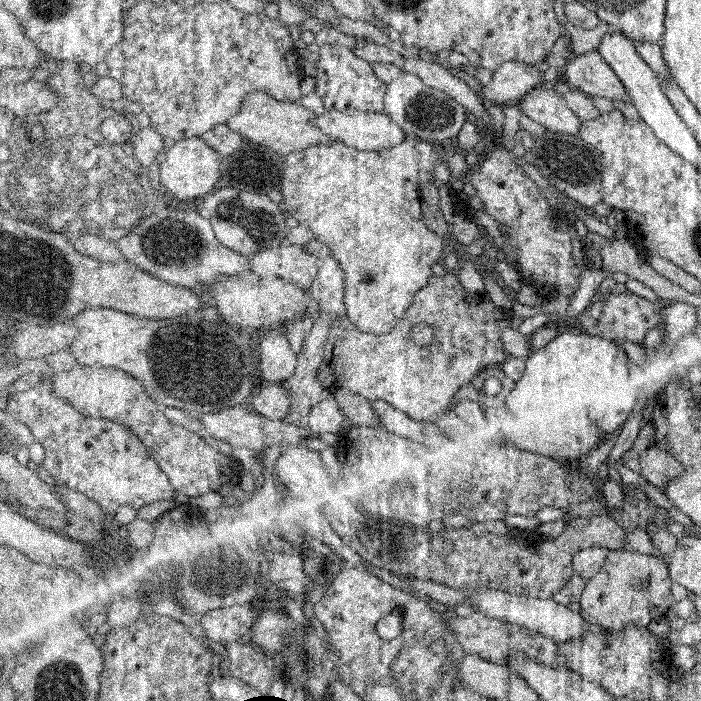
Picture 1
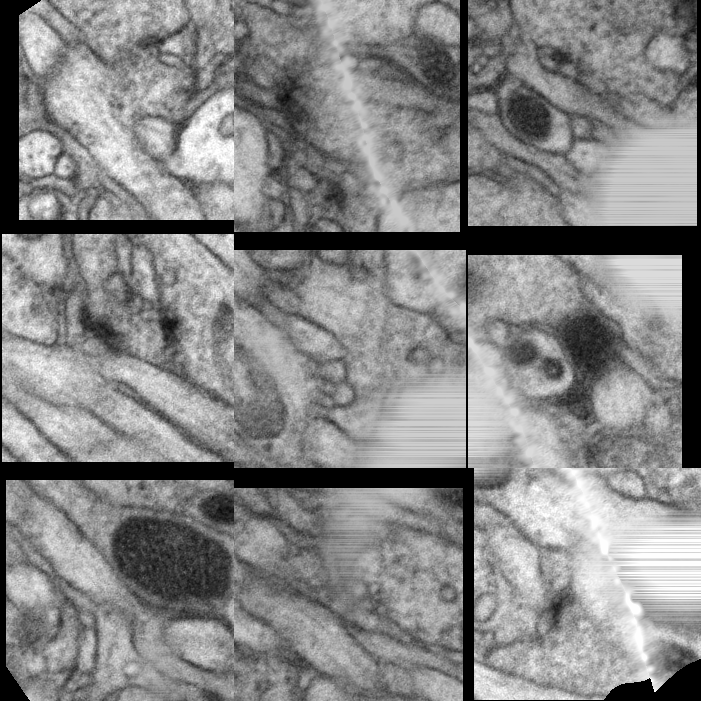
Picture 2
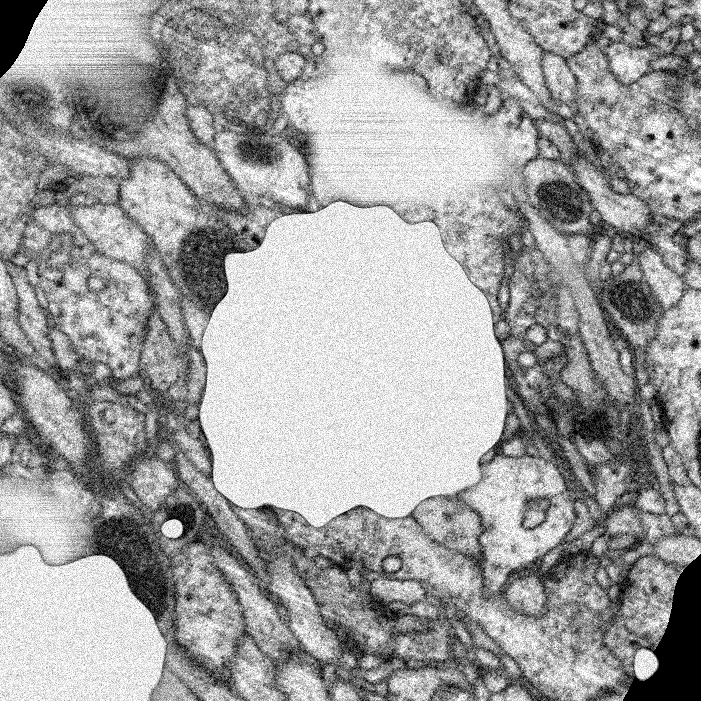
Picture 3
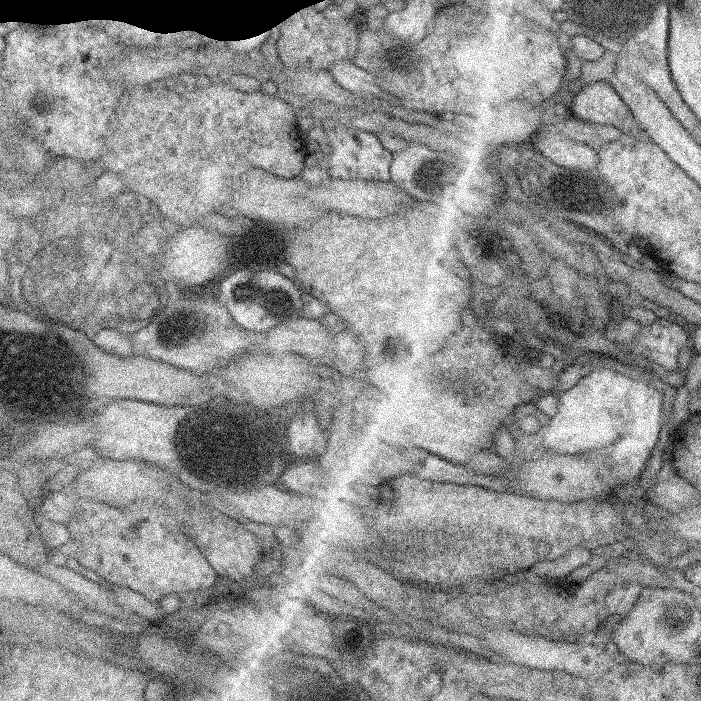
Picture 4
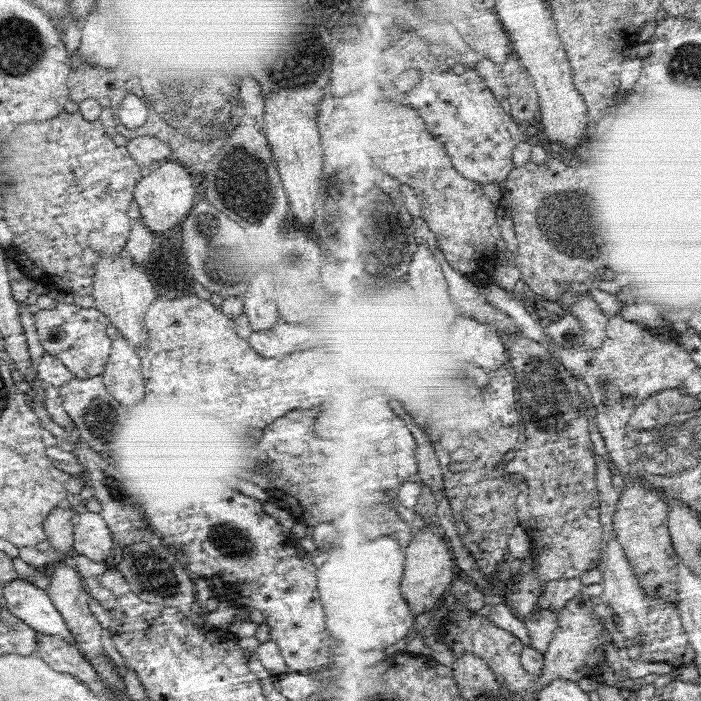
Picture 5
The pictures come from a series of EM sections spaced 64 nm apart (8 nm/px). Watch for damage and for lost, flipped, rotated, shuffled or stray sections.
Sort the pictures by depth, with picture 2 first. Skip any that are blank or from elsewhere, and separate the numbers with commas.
2, 3, 4, 1, 5

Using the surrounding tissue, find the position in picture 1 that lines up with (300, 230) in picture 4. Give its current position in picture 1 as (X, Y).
(289, 154)

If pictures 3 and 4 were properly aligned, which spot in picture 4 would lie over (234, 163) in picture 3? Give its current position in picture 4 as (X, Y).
(162, 352)

